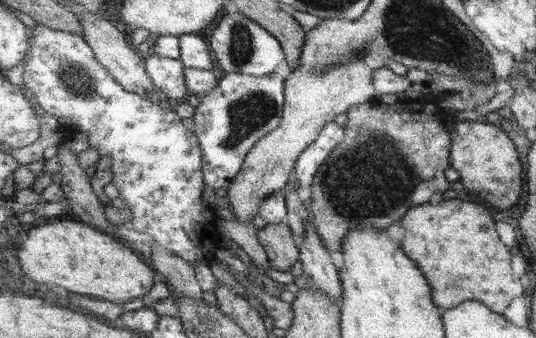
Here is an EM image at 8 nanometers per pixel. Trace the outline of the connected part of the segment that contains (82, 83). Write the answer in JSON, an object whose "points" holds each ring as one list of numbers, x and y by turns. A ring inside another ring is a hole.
{"points":[[37,24,33,29,33,46,25,64,23,84,35,95,38,105,52,117,76,123,75,133,88,136,88,147,96,147,100,157,111,159,111,183,125,200,132,218,117,225,119,234,137,253,150,258,156,248,165,247,195,267,196,262,215,261,214,252,222,245,219,216,204,202,203,148,195,131,184,127,174,110,162,109,156,102,135,92,128,92,116,82,112,73,96,60,96,53,83,35,50,29]]}

